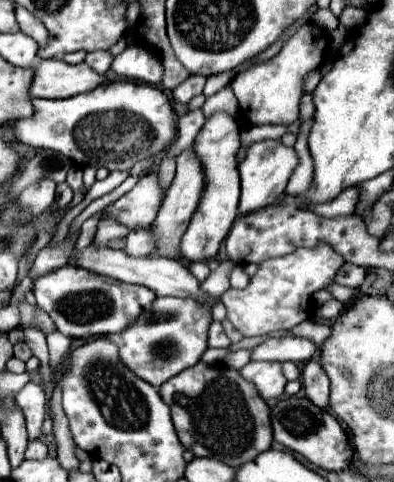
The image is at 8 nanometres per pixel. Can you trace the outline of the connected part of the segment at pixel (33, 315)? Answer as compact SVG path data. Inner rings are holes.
M21 300L19 302L19 314L21 314L21 328L27 330L27 328L39 328L45 336L51 334L55 330L55 324L47 318L47 314L43 310L39 310L37 306L31 306L29 302Z

